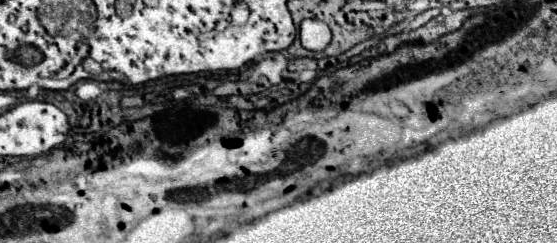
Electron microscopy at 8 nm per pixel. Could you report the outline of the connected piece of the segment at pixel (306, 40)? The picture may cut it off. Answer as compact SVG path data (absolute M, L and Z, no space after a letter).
M305 19L299 27L301 45L309 51L323 51L331 41L331 29L317 19Z

